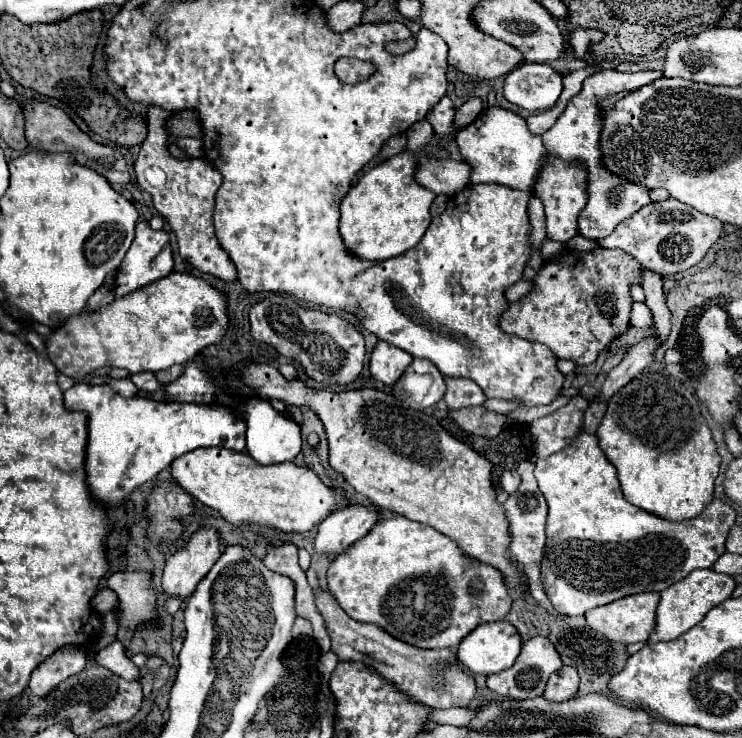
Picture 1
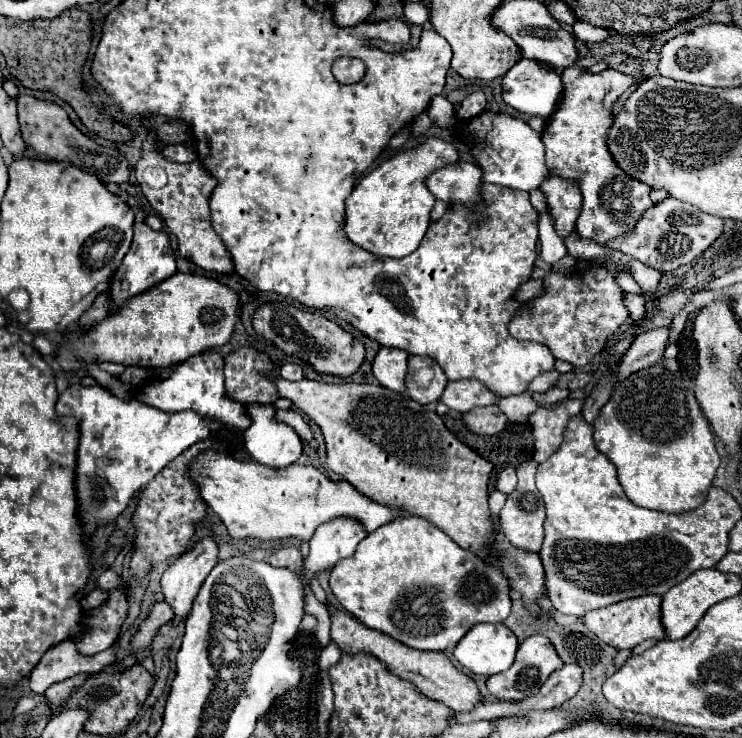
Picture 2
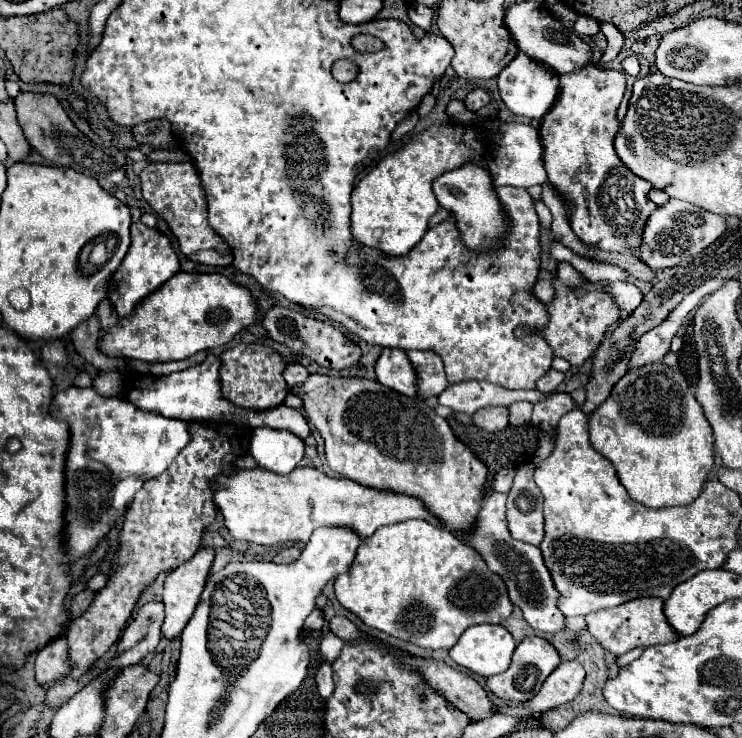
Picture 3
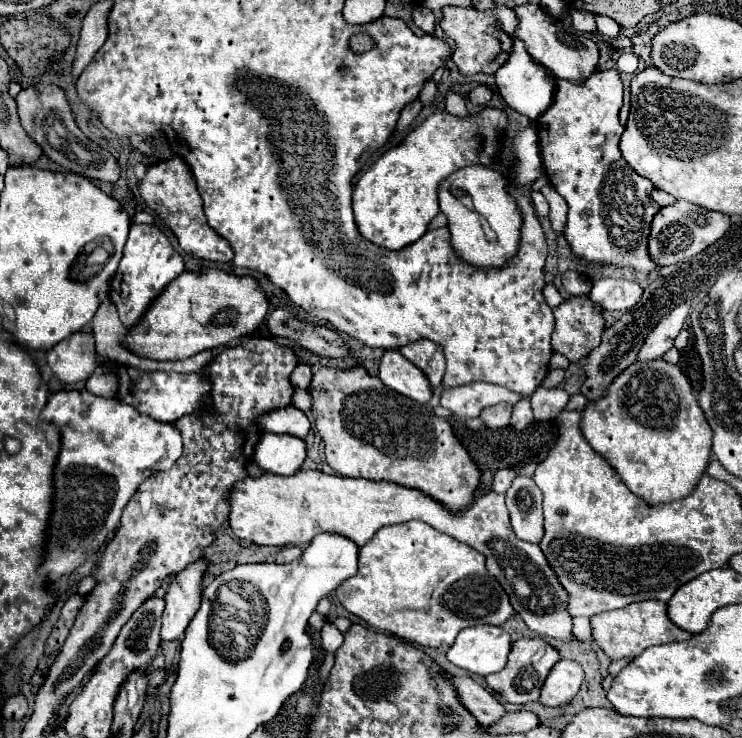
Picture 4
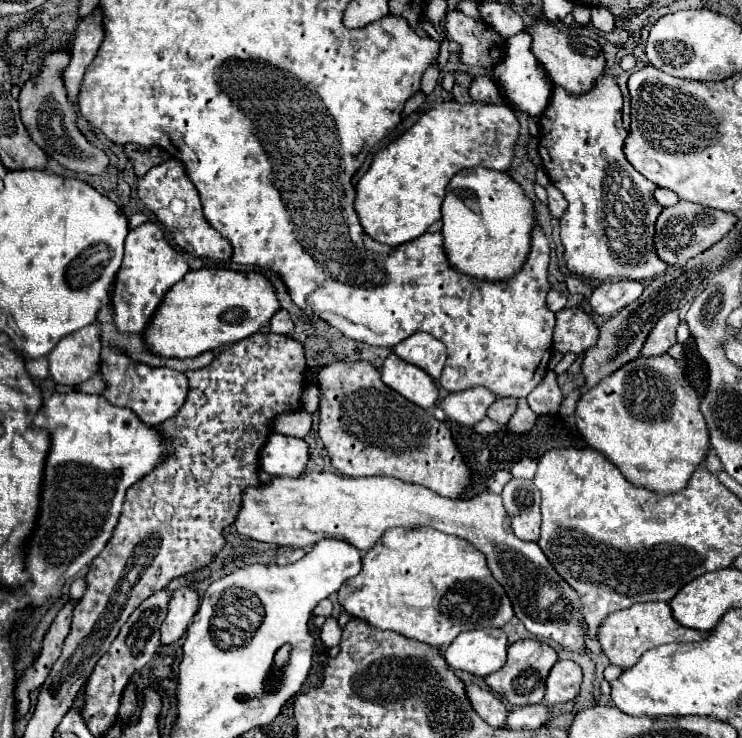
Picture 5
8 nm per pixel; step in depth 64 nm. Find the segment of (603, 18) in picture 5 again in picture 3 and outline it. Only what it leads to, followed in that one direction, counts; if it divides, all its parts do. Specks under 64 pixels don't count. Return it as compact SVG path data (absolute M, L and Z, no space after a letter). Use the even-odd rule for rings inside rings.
M602 22L600 31L606 36L608 45L601 58L601 64L606 65L616 58L624 45L622 33L611 23Z

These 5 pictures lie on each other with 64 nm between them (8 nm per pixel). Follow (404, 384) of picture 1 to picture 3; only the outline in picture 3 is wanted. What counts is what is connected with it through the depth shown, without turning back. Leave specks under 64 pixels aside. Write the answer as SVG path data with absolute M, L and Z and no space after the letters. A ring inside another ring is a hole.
M412 350L406 354L418 372L420 398L438 396L448 386L446 374L444 374L444 362L440 360L440 356L432 350Z

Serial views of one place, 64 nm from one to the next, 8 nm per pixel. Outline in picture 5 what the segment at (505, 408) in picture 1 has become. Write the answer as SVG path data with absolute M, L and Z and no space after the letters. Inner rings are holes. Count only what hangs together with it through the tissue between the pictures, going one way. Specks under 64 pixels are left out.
M520 400L518 410L514 412L514 416L508 422L508 428L514 430L514 432L526 432L534 426L534 422L536 422L536 414L530 410L526 400Z

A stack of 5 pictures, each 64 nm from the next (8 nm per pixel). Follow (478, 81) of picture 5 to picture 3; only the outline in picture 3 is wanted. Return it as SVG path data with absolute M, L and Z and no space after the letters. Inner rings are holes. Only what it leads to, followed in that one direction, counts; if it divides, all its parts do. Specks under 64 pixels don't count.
M474 88L468 96L466 96L466 100L464 100L464 104L468 106L468 110L480 110L482 106L486 106L490 102L490 98L488 98L488 94L482 90L482 88Z

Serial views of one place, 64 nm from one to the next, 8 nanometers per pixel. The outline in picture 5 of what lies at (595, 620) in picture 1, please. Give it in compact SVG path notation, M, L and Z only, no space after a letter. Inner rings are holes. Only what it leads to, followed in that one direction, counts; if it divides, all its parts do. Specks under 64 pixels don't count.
M644 602L644 604L636 604L632 608L626 608L622 612L610 614L600 628L600 646L612 664L620 666L622 670L628 670L650 648L656 648L656 646L668 644L668 642L700 642L700 640L708 638L708 634L710 632L690 630L690 628L678 624L666 602Z

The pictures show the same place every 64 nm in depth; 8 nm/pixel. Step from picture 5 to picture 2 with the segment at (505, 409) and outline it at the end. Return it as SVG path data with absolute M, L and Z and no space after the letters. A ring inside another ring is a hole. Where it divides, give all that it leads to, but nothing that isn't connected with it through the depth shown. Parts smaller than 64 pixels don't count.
M486 406L486 408L474 408L472 412L464 414L466 426L476 432L476 434L498 434L506 426L506 414L496 408L496 406Z

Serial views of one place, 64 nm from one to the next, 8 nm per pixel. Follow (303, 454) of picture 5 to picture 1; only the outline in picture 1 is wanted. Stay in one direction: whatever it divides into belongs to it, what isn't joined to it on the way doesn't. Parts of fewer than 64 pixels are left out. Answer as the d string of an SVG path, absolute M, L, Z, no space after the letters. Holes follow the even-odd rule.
M252 398L246 402L246 450L258 464L282 464L292 462L302 448L300 440L300 426L294 424L292 418L276 412L268 400Z

